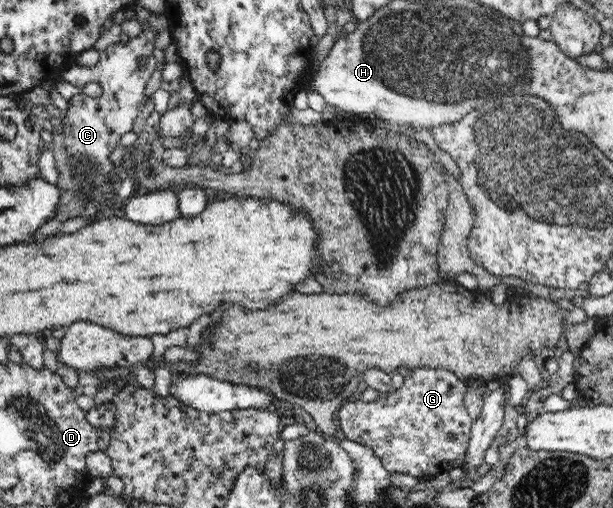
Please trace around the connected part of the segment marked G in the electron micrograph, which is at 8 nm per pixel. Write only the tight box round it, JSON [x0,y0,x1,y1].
[338,368,472,478]

